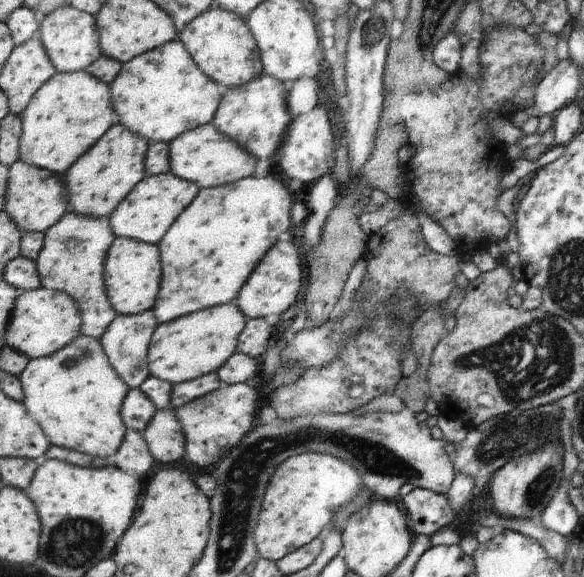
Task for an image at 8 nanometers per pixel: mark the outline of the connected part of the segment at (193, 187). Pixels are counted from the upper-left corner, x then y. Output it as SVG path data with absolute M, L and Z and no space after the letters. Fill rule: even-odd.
M174 173L146 176L110 215L111 227L117 237L126 237L151 244L161 243L179 216L195 201L201 188L193 181Z

